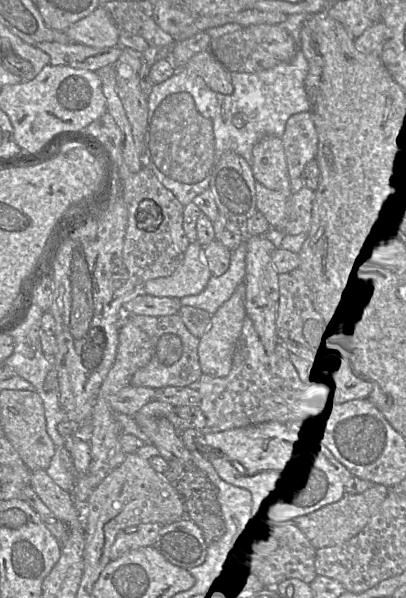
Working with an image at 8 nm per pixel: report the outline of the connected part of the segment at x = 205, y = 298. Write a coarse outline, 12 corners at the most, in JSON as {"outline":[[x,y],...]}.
{"outline":[[246,243],[231,251],[227,271],[180,304],[213,315],[244,282]]}

